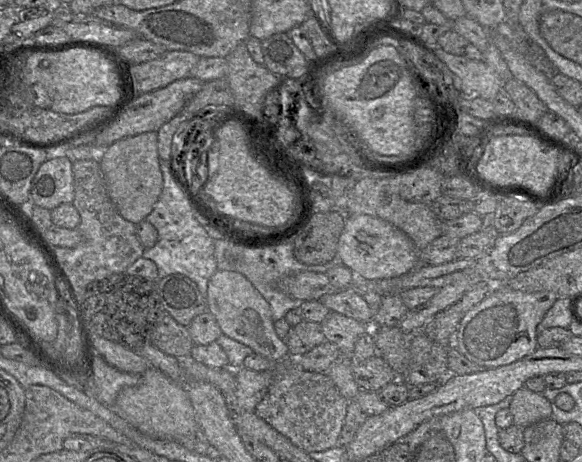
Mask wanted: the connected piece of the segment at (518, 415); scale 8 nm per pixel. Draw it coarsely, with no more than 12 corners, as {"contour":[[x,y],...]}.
{"contour":[[525,386],[508,408],[520,428],[550,419],[551,404]]}

